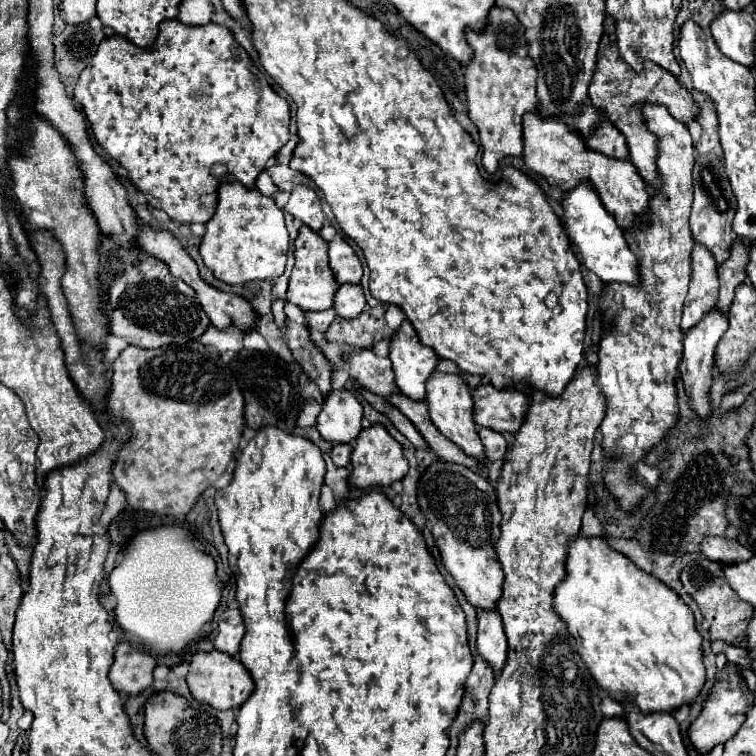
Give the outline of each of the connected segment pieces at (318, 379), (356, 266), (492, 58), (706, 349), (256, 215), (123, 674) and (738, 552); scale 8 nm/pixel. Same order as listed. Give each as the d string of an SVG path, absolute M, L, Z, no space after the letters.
M287 321L285 337L289 341L289 349L295 357L295 361L309 375L309 379L313 379L317 383L317 387L321 389L321 395L327 397L333 389L331 387L333 367L325 359L325 355L321 355L321 351L313 345L313 341L309 339L307 327L299 325L299 323L293 323L293 321Z
M329 221L323 225L319 235L329 245L329 267L333 271L335 281L339 285L345 285L345 283L355 285L355 283L359 283L361 275L363 275L363 269L361 269L359 257L351 249L351 245L347 245L343 241L343 237L335 231L335 227Z
M493 7L489 23L483 31L467 31L467 41L475 51L473 61L465 67L465 89L469 101L469 117L479 129L483 145L483 167L493 173L503 157L521 157L523 127L521 117L537 111L535 79L537 69L527 55L527 41L521 23L509 9Z
M717 309L711 311L711 315L705 315L705 321L701 321L693 331L685 333L685 341L683 341L683 359L679 365L681 371L681 381L685 385L685 395L689 397L691 409L705 421L713 407L711 407L711 381L713 381L713 365L715 365L715 347L719 343L719 339L725 335L727 331L727 315L721 315Z
M223 183L219 187L219 205L213 219L207 223L207 233L201 241L199 253L205 265L215 273L217 279L237 285L253 279L273 279L283 275L287 263L289 233L285 229L283 211L273 203L273 199L261 195L257 189L245 189L241 183Z
M121 641L115 647L115 663L111 667L109 677L119 693L137 695L151 685L155 665L157 663L149 653L139 651L129 643Z
M709 537L701 543L701 553L711 559L717 561L721 565L733 565L733 563L741 563L751 559L755 553L751 549L747 549L745 545L741 545L735 539L727 539L727 537Z

